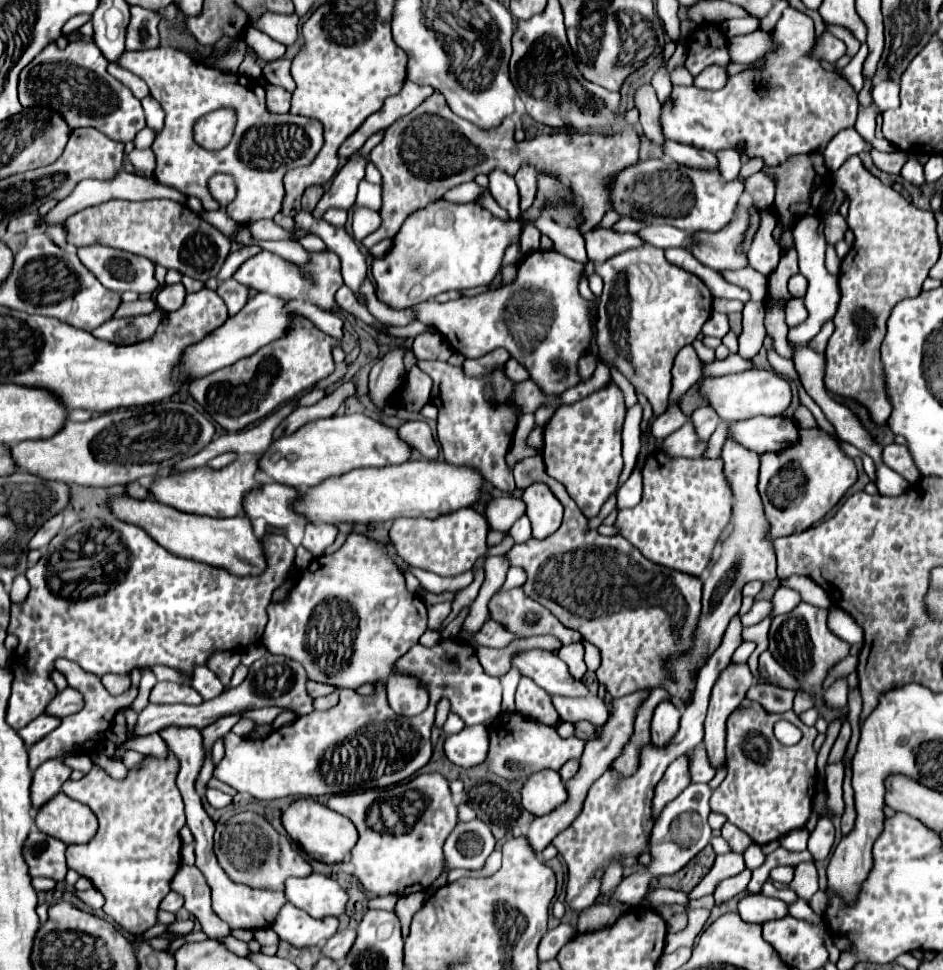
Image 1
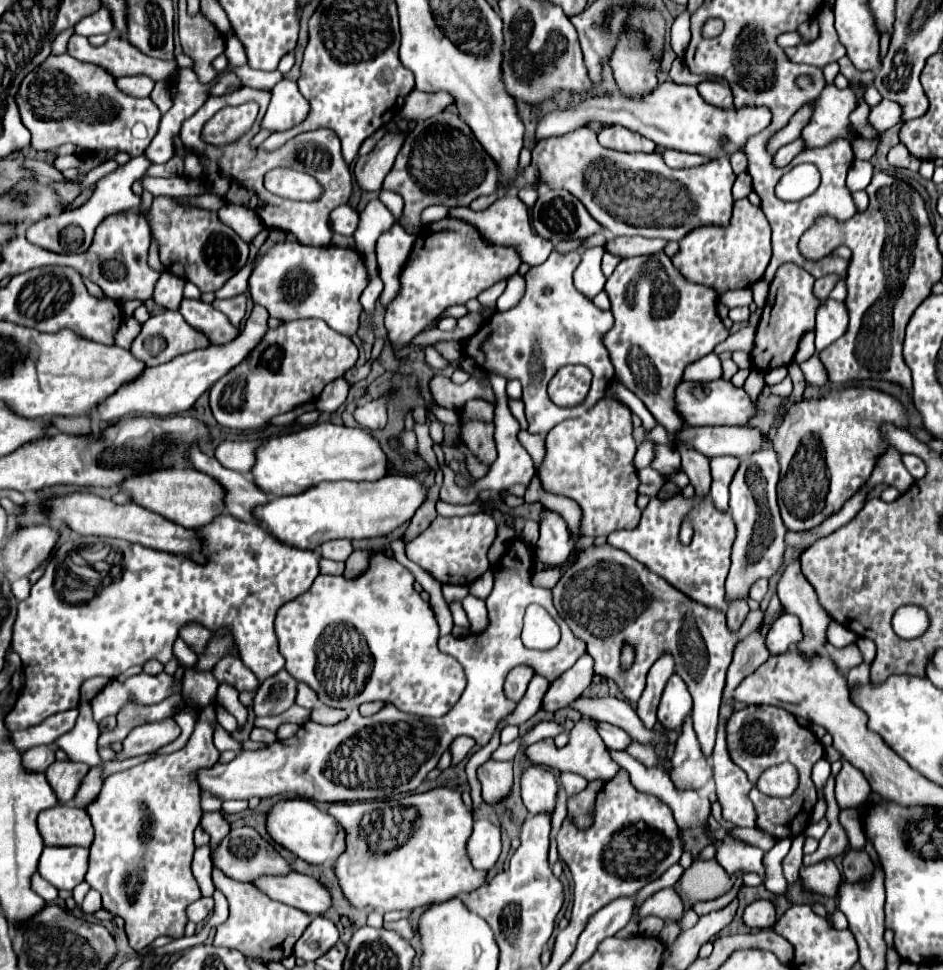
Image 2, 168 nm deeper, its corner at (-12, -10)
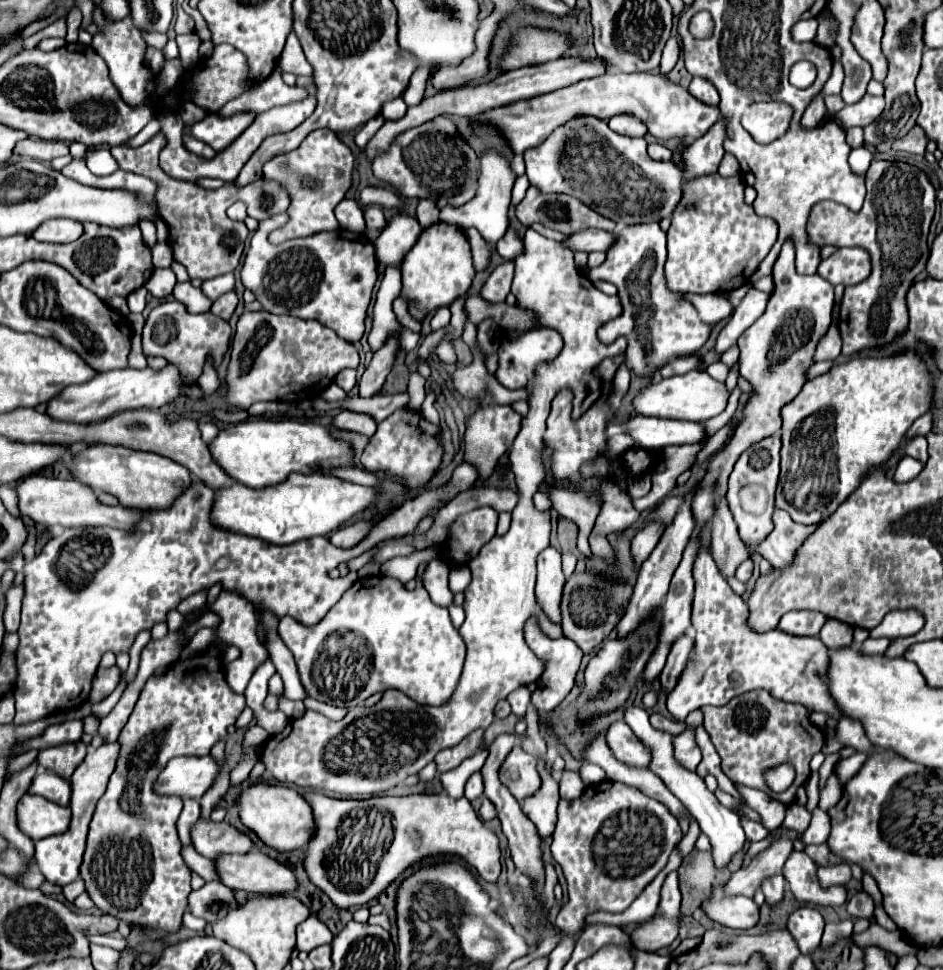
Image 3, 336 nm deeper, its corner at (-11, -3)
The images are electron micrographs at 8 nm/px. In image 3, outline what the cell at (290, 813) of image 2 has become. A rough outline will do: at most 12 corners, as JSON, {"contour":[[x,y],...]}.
{"contour":[[250,782],[240,822],[274,850],[308,844],[312,808],[280,784]]}

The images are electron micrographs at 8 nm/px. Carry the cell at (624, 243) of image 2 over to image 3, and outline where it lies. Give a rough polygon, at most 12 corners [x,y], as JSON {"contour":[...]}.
{"contour":[[582,230],[562,240],[564,248],[608,250],[616,234]]}

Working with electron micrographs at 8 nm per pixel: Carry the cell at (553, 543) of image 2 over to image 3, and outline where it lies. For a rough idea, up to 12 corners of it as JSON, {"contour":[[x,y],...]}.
{"contour":[[548,546],[538,556],[536,602],[560,624],[564,574],[560,552]]}

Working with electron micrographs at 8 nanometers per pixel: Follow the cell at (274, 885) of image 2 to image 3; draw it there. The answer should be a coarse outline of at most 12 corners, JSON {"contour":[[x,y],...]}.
{"contour":[[258,848],[214,860],[232,890],[280,894],[298,886],[292,870]]}

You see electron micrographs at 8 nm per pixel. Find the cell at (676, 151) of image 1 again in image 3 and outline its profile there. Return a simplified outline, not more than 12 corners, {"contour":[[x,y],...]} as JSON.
{"contour":[[656,142],[648,144],[652,160],[670,160],[672,150]]}

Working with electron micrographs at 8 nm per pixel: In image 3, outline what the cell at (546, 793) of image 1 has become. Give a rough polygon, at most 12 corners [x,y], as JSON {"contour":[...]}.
{"contour":[[514,746],[500,782],[518,802],[540,788],[536,758]]}

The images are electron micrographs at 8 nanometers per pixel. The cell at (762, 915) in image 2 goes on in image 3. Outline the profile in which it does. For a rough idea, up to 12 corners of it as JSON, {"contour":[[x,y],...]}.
{"contour":[[712,896],[704,914],[726,928],[752,928],[758,906],[746,896]]}

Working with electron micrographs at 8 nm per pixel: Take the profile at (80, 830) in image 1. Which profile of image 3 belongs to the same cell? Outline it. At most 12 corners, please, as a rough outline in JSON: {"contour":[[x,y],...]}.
{"contour":[[26,792],[20,830],[36,842],[68,830],[70,808]]}

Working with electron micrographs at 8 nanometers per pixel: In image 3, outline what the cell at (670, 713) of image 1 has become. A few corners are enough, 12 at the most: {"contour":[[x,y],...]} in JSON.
{"contour":[[692,632],[672,646],[660,674],[662,688],[670,692],[684,670],[694,646]]}

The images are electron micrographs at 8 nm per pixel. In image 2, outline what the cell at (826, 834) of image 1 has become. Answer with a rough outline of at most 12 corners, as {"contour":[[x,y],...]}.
{"contour":[[833,859],[801,867],[809,891],[835,897],[843,879]]}

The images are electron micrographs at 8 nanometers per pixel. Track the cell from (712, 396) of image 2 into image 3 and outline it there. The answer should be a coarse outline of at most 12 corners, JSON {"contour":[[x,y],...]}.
{"contour":[[692,370],[650,382],[632,400],[642,416],[706,422],[728,390]]}

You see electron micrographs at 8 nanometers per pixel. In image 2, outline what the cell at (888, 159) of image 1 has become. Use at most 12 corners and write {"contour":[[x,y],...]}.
{"contour":[[901,143],[889,151],[887,161],[893,167],[919,171],[917,157]]}

